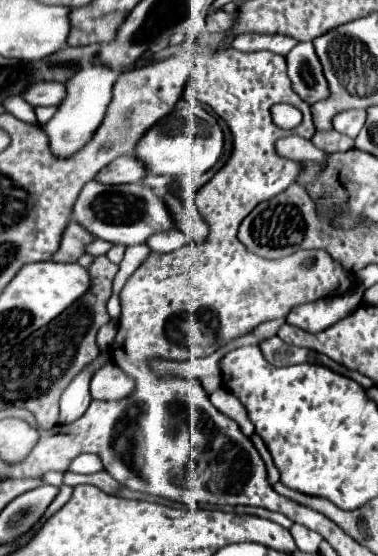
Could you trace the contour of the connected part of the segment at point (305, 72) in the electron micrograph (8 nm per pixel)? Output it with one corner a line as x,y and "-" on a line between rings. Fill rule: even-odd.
307,44
307,60
291,60
291,68
287,74
293,82
295,92
307,104
315,104
317,100
329,96
327,80
323,76
321,62
313,50
313,44

